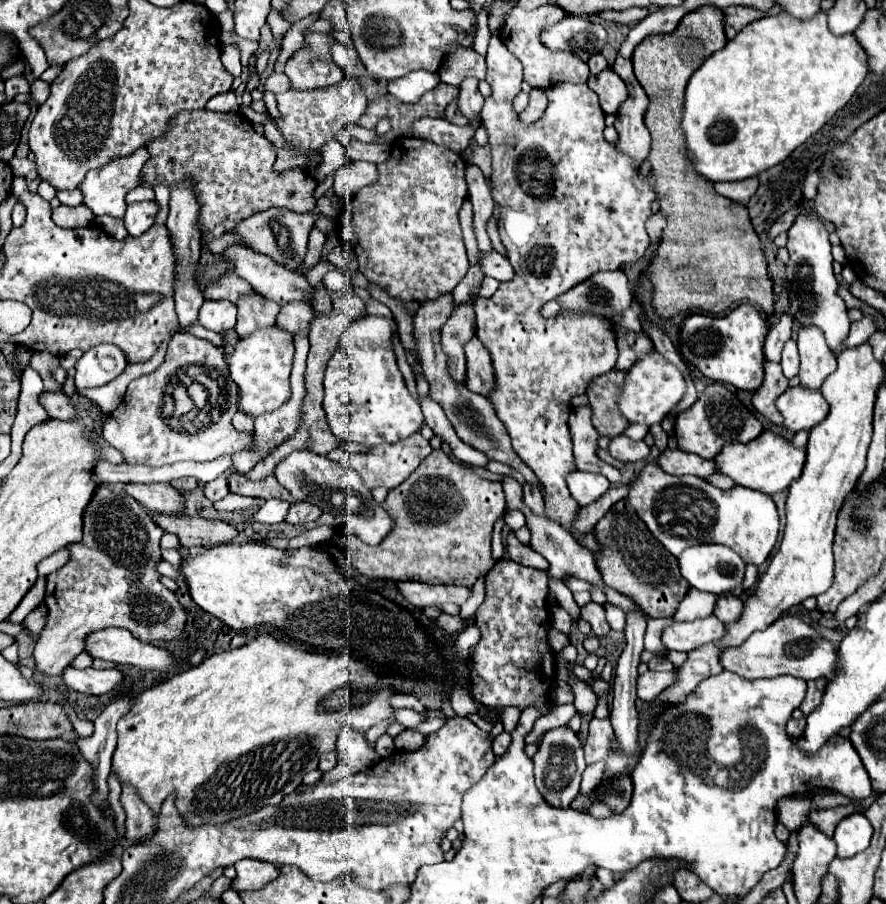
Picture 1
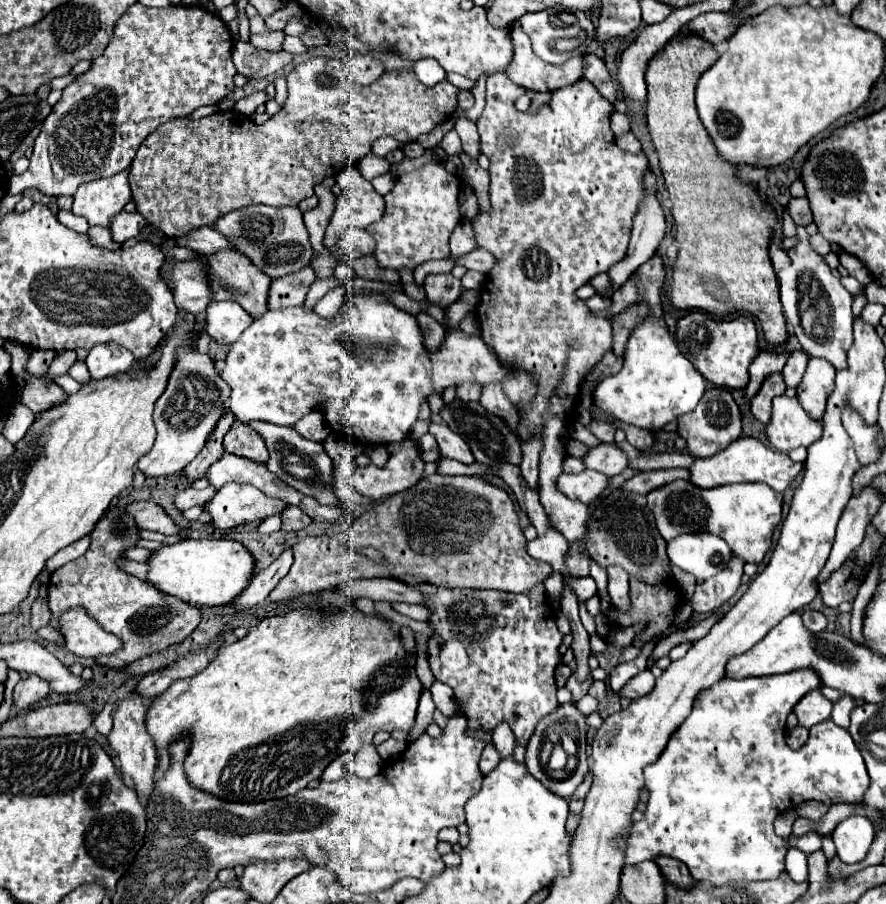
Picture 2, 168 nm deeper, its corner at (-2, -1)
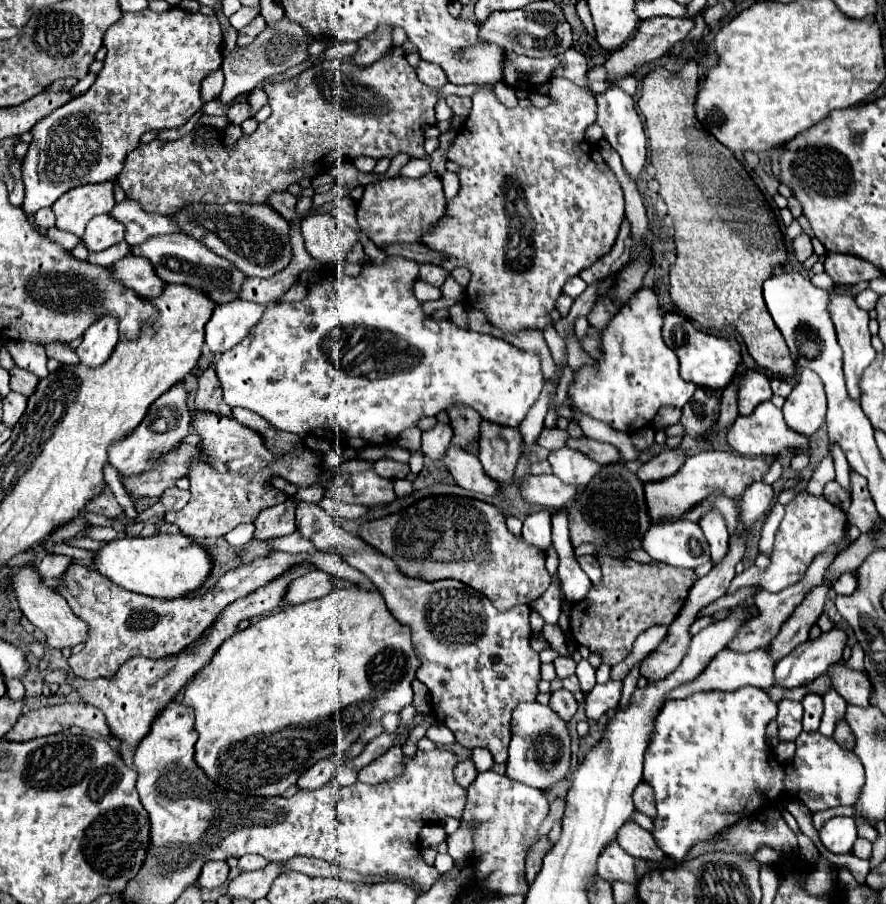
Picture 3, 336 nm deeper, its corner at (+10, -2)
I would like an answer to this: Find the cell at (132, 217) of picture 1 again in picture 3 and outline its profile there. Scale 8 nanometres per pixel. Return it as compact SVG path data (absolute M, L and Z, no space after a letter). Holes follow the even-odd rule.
M102 214L88 222L82 242L88 252L100 252L124 240L124 226L116 222L112 216Z

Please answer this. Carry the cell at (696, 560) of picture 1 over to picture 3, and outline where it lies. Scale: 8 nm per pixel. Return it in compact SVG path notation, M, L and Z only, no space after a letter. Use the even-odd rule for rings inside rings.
M688 520L652 524L644 534L642 550L656 562L680 568L698 568L710 560L708 542L700 526Z

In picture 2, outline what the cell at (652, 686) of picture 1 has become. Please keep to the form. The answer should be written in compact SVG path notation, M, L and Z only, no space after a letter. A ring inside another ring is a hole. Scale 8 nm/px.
M650 669L634 675L622 689L622 697L628 697L628 699L638 699L646 693L652 691L652 687L656 685L656 677L650 673Z

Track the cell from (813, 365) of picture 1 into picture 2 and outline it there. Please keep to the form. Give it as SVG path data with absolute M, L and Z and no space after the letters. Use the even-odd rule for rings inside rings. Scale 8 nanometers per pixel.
M812 357L808 361L804 379L798 385L798 399L810 417L822 419L828 393L834 391L834 375L834 365L822 357Z

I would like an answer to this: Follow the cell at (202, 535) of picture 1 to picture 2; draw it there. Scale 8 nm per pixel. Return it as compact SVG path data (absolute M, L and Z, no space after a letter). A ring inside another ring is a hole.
M140 501L140 503L130 503L128 513L134 515L138 527L148 529L148 531L158 531L164 535L180 535L182 529L172 521L172 517L154 501Z

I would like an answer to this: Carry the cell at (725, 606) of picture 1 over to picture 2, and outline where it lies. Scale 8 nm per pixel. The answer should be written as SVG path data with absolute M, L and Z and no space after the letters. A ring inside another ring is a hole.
M734 557L732 563L728 565L728 569L724 569L716 577L696 585L696 591L690 599L694 611L696 613L714 613L724 603L728 603L740 587L742 567L744 567L744 563L738 557Z

